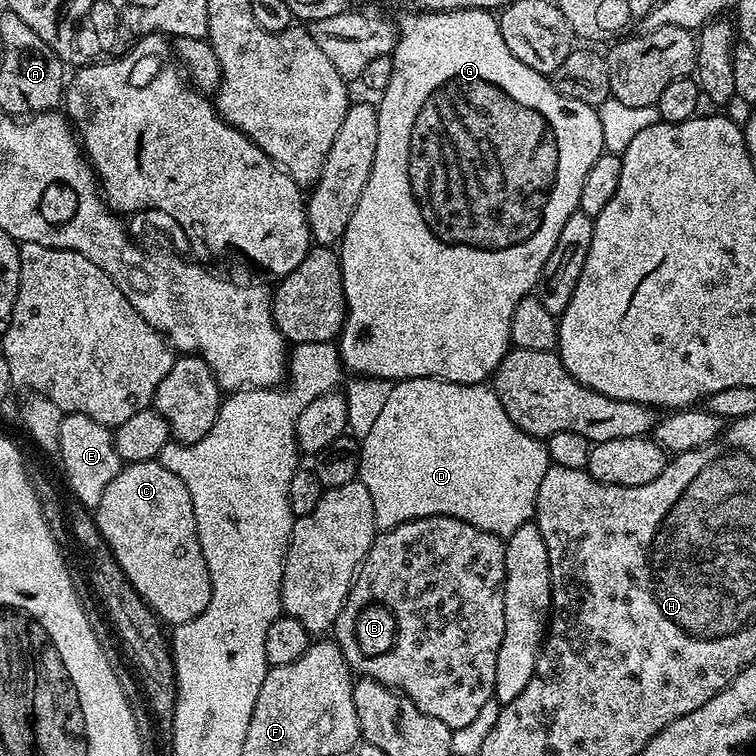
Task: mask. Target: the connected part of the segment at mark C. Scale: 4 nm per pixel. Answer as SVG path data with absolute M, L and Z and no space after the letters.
M159 459L124 464L114 482L110 482L106 494L102 494L102 502L98 502L94 510L94 519L118 566L122 566L134 590L138 590L140 597L161 621L169 620L172 626L184 624L187 620L198 618L198 614L206 610L212 583L206 558L202 558L202 546L198 542L192 495L178 474L170 474Z

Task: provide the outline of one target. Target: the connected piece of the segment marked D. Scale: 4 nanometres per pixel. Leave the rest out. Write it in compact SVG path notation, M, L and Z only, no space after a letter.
M431 376L430 378L398 380L393 383L382 414L375 420L370 432L362 438L358 478L364 483L366 490L370 490L370 502L374 502L374 518L377 529L387 530L427 516L453 516L478 530L493 532L495 536L507 538L514 534L514 530L518 530L518 526L529 523L535 517L538 486L542 482L542 474L546 474L549 466L547 443L539 436L526 434L518 426L514 426L514 422L510 422L510 414L506 414L506 410L502 410L502 402L498 402L498 396L491 386L455 384L445 380L435 380Z

